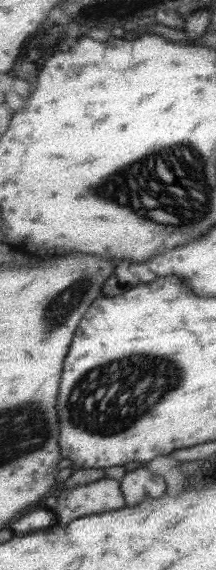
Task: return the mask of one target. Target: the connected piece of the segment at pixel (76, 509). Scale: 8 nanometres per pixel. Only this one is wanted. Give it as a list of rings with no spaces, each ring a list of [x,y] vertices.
[[[104,478],[88,486],[62,490],[55,507],[50,510],[56,514],[58,524],[68,524],[88,514],[112,512],[124,507],[119,482]]]

